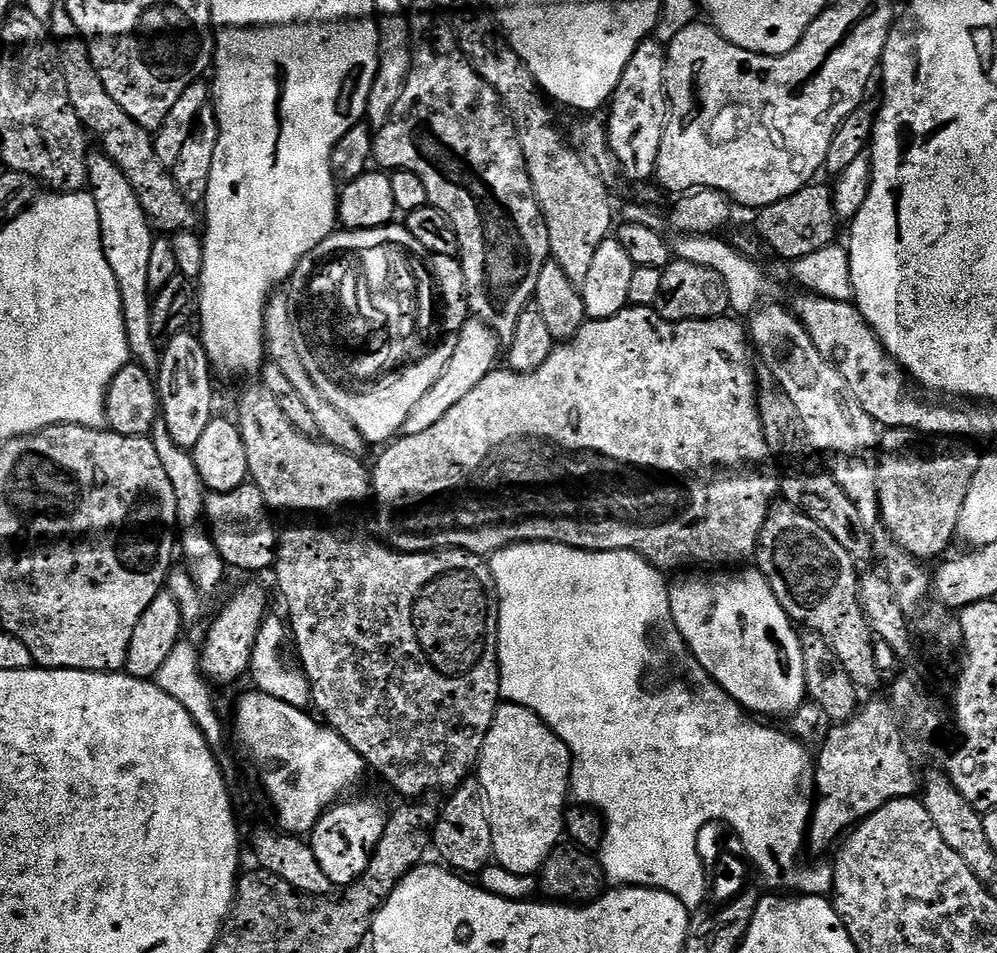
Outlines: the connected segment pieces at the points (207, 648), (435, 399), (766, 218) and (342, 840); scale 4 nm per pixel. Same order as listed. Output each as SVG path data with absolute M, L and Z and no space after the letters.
M244 584L229 600L228 605L216 616L216 621L208 628L204 644L199 645L200 669L204 679L213 685L232 684L249 675L251 658L254 654L258 634L269 615L268 592L260 584Z
M468 319L454 343L454 354L450 358L450 366L446 366L442 378L434 386L430 386L422 402L414 406L414 410L410 412L410 418L406 418L404 423L403 435L422 434L422 430L430 430L434 422L442 422L442 418L446 418L446 413L453 406L458 406L458 402L462 402L462 398L466 398L466 394L470 394L470 390L474 390L474 386L478 386L482 378L486 378L494 371L498 364L496 359L499 356L501 359L502 356L500 347L502 347L502 341L490 325L485 324L483 320Z
M813 182L798 190L792 196L782 198L782 202L774 202L770 206L759 209L754 232L772 252L777 252L787 262L795 262L806 258L806 254L814 254L814 250L822 250L837 239L838 221L832 188L829 185Z
M348 800L337 802L321 816L310 833L310 843L318 866L326 870L333 886L354 884L368 869L374 850L382 838L386 808L376 800Z

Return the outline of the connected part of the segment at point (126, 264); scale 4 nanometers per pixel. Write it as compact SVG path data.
M93 151L88 157L87 187L94 198L94 206L98 206L98 222L106 262L110 262L110 270L114 270L114 278L118 282L128 351L135 363L149 370L159 369L162 352L152 333L154 293L149 277L150 250L157 239L152 223L148 221L148 215L138 200L134 186L130 186L130 178L126 178L116 161L105 156L103 151Z

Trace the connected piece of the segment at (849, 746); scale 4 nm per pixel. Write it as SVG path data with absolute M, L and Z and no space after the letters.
M890 688L890 698L888 700L872 700L863 705L862 711L853 716L851 720L845 720L832 726L828 732L828 737L824 740L824 745L820 748L820 757L814 760L814 776L816 772L816 796L814 792L815 804L810 817L810 823L806 833L807 843L814 851L820 852L823 848L828 848L832 843L835 845L855 825L864 820L870 814L874 814L883 804L891 800L897 800L903 796L915 797L918 792L918 776L912 773L912 760L908 757L908 748L904 745L904 732L906 733L905 714L900 708L900 688Z

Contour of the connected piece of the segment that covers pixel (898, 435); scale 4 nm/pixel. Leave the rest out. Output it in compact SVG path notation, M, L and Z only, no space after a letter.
M890 428L880 436L879 492L880 512L885 526L893 538L921 562L929 562L935 556L943 557L952 540L957 539L958 518L962 518L962 506L966 494L978 474L981 453L967 443L949 442L947 439L925 438L910 428Z

